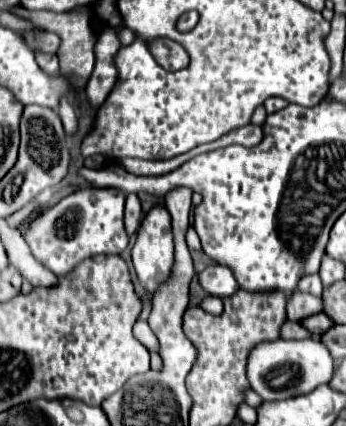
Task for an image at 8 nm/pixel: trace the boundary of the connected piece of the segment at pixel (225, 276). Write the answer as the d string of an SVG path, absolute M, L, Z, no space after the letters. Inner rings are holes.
M210 265L200 273L200 285L204 287L204 291L208 291L210 295L218 295L218 297L228 297L234 295L234 291L238 291L238 283L236 277L232 275L232 271L228 271L228 267L224 265Z

